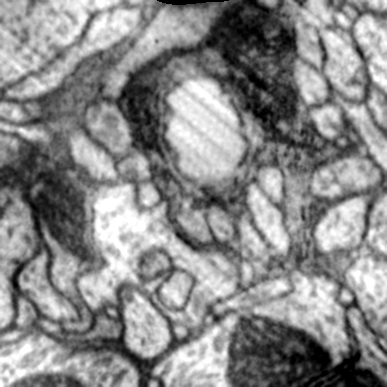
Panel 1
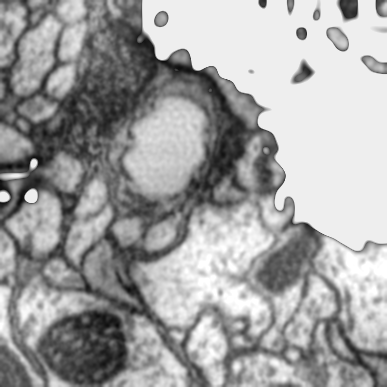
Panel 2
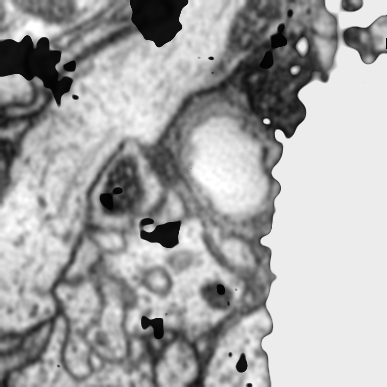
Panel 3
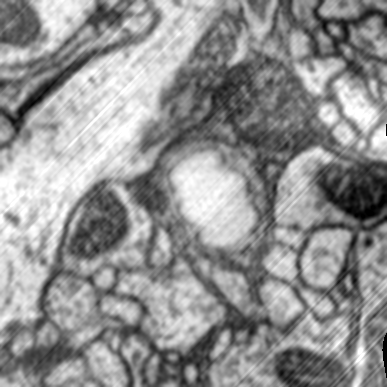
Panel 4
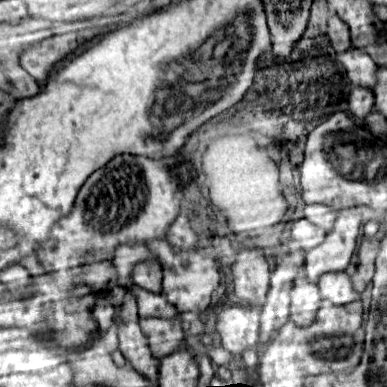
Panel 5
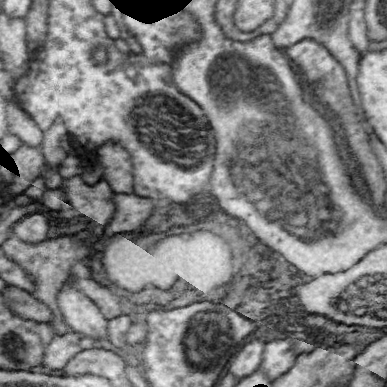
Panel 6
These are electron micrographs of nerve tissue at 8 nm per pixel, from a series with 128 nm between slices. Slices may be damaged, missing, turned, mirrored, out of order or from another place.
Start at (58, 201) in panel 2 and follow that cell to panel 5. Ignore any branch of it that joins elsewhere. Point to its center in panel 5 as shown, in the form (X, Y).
(333, 254)

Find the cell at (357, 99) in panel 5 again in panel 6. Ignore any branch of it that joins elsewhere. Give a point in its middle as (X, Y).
(247, 360)

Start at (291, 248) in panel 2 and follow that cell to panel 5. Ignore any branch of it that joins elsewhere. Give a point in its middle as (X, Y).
(133, 345)

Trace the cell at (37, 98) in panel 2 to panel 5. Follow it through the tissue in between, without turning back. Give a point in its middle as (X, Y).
(376, 122)

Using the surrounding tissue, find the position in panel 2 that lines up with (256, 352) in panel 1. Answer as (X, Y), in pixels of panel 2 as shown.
(95, 339)

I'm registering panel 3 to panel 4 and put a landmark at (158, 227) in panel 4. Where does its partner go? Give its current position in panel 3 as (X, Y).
(179, 208)

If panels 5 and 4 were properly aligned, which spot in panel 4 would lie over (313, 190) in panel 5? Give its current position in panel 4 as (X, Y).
(295, 219)

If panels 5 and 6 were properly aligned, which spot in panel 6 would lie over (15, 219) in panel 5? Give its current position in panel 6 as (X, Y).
(156, 31)

